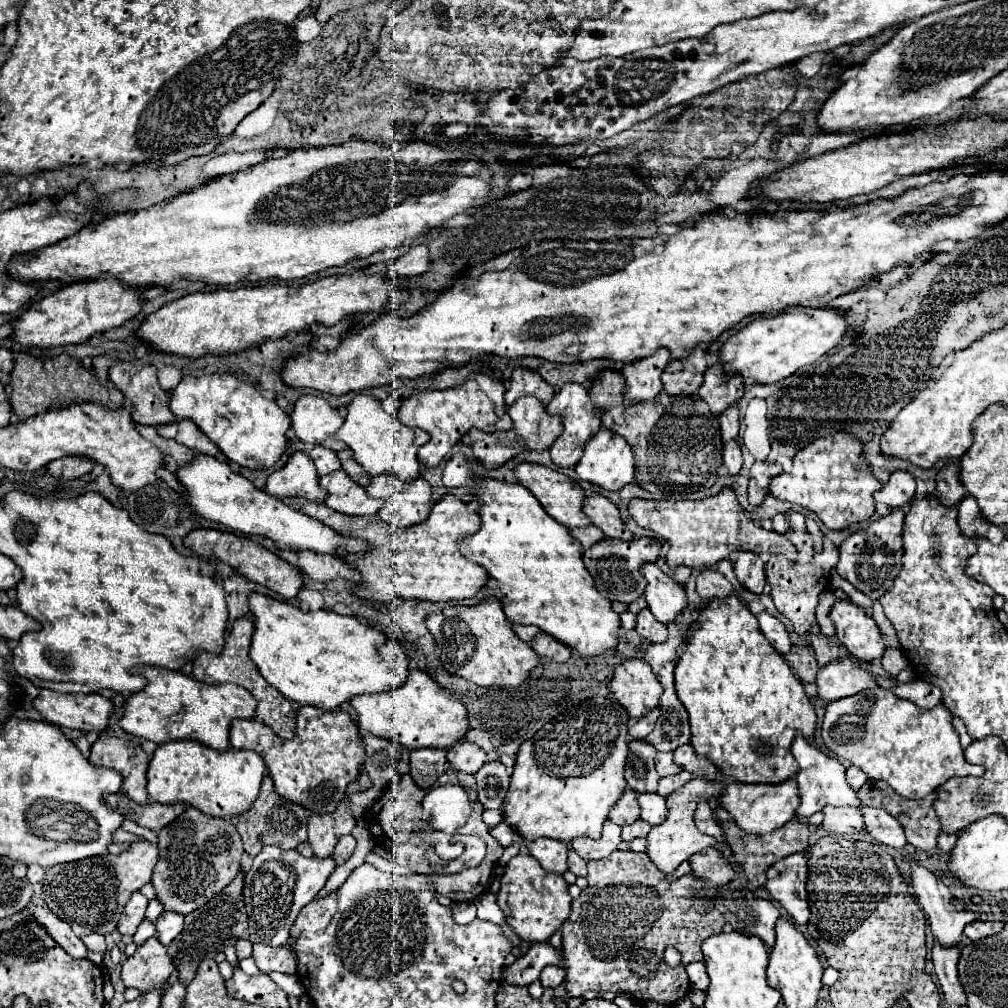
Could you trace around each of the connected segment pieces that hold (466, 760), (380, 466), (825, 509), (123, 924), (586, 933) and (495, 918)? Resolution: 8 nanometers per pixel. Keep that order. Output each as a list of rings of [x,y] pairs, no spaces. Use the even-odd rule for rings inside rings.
[[[458,741],[458,745],[448,749],[446,757],[448,757],[448,765],[454,771],[468,775],[474,775],[486,763],[486,753],[470,741]]]
[[[356,395],[348,405],[348,415],[344,425],[338,429],[338,439],[342,439],[352,451],[356,461],[366,469],[368,475],[382,475],[394,473],[400,481],[414,481],[420,475],[420,461],[418,461],[418,447],[430,441],[430,435],[418,427],[406,427],[404,423],[396,421],[390,413],[386,413],[370,395]]]
[[[840,431],[830,437],[820,437],[796,453],[794,467],[790,473],[782,473],[770,481],[770,495],[780,501],[790,501],[794,505],[800,505],[800,507],[816,513],[818,519],[828,529],[836,529],[836,531],[848,529],[852,523],[866,521],[874,515],[874,491],[882,489],[882,483],[872,473],[854,469],[854,465],[860,461],[860,457],[862,457],[862,443],[858,439],[854,439],[852,435]]]
[[[136,891],[130,901],[126,903],[124,907],[124,913],[120,915],[120,921],[118,921],[118,931],[122,935],[134,935],[136,933],[136,927],[142,923],[144,919],[144,913],[146,913],[146,907],[148,907],[148,899]]]
[[[614,851],[610,857],[588,863],[588,887],[572,901],[572,915],[562,925],[562,967],[566,971],[566,991],[568,997],[580,997],[586,991],[612,991],[614,995],[624,993],[638,1003],[654,1001],[662,1005],[672,1005],[690,991],[690,981],[684,965],[690,961],[702,961],[702,941],[720,933],[724,927],[724,917],[718,909],[710,907],[706,915],[698,915],[694,909],[694,895],[704,893],[694,877],[684,875],[674,883],[664,879],[664,873],[650,863],[646,853]],[[674,945],[682,953],[682,965],[668,967],[664,963],[664,949]]]
[[[482,893],[482,897],[474,899],[474,905],[478,909],[478,919],[492,921],[496,925],[504,923],[504,913],[500,911],[500,907],[496,903],[496,895],[494,893]]]

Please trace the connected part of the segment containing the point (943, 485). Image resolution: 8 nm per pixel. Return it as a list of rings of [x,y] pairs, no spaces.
[[[950,463],[938,471],[938,475],[936,475],[936,497],[946,507],[954,507],[966,497],[966,491],[962,489],[962,483],[958,481],[958,465],[956,463]]]

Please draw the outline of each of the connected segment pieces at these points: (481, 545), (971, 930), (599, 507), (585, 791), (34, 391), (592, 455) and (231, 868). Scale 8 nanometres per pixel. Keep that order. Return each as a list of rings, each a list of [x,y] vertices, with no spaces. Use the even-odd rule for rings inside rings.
[[[454,455],[446,463],[442,483],[448,489],[468,485],[474,493],[474,499],[484,501],[484,505],[478,509],[482,517],[482,527],[478,533],[462,539],[460,551],[466,555],[466,559],[486,567],[490,577],[498,581],[500,591],[504,595],[502,605],[508,621],[520,623],[520,625],[536,625],[540,631],[548,633],[556,641],[578,651],[582,657],[596,657],[618,645],[620,615],[612,611],[612,601],[608,597],[602,597],[600,593],[596,593],[594,579],[590,577],[582,561],[582,553],[584,553],[582,545],[578,545],[570,537],[570,531],[564,525],[560,525],[550,515],[546,515],[538,499],[526,487],[522,487],[520,483],[510,485],[506,481],[494,481],[494,479],[476,481],[474,477],[470,477],[464,455]]]
[[[976,921],[976,923],[970,923],[966,925],[964,929],[964,935],[970,939],[970,941],[980,941],[982,937],[990,937],[990,935],[996,935],[1004,929],[1004,921]]]
[[[594,493],[594,495],[586,497],[582,511],[592,519],[592,523],[596,527],[600,527],[606,533],[606,537],[620,539],[620,541],[634,539],[632,531],[626,529],[626,523],[622,521],[618,507],[610,499],[606,499],[604,495]]]
[[[610,697],[586,699],[572,711],[554,717],[532,739],[520,745],[512,783],[502,803],[504,823],[508,823],[526,841],[534,841],[540,837],[556,839],[562,843],[570,843],[574,837],[598,839],[610,809],[614,807],[622,791],[626,791],[624,765],[628,755],[628,743],[628,715]]]
[[[24,353],[16,359],[14,371],[10,373],[10,405],[20,421],[46,413],[54,405],[68,407],[76,403],[100,403],[106,409],[120,409],[124,405],[124,395],[100,385],[92,371],[84,369],[68,355],[58,355],[54,359],[34,359],[32,355]]]
[[[600,429],[586,445],[584,457],[574,471],[588,483],[606,491],[620,491],[634,481],[634,455],[624,437]]]
[[[188,807],[178,819],[158,833],[158,863],[152,885],[164,911],[190,913],[218,895],[238,873],[242,857],[242,839],[228,819],[214,819]]]

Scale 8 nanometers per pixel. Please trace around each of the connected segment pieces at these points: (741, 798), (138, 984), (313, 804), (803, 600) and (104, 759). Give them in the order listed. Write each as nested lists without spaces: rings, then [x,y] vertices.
[[[788,779],[780,785],[762,785],[762,783],[746,785],[746,783],[734,781],[724,789],[718,801],[722,809],[726,809],[732,815],[732,819],[742,831],[750,835],[762,835],[762,833],[770,833],[782,827],[786,821],[794,817],[794,809],[798,805],[798,787],[794,779]]]
[[[150,937],[136,949],[132,957],[122,963],[120,979],[126,987],[148,993],[154,989],[162,989],[172,971],[174,965],[166,953],[166,947],[156,937]]]
[[[300,707],[296,737],[286,741],[264,723],[234,721],[230,729],[230,745],[238,751],[256,751],[274,779],[276,793],[288,801],[302,805],[304,809],[324,815],[332,813],[346,797],[346,787],[358,781],[364,765],[364,745],[358,725],[342,709],[318,711],[316,707]]]
[[[790,511],[790,513],[786,513],[786,519],[790,521],[790,527],[792,527],[786,537],[798,549],[798,561],[790,563],[782,555],[772,555],[768,559],[768,565],[766,565],[766,577],[768,577],[768,585],[770,585],[770,597],[774,599],[776,609],[786,619],[790,619],[794,633],[802,639],[802,643],[806,647],[810,647],[812,643],[806,639],[806,635],[810,633],[810,627],[816,623],[814,611],[816,611],[816,605],[818,605],[818,595],[828,589],[830,571],[838,563],[838,547],[828,537],[824,537],[824,545],[820,549],[816,549],[810,533],[806,531],[806,519],[804,519],[802,513]]]
[[[102,733],[92,745],[88,759],[98,767],[120,771],[124,777],[122,793],[128,795],[134,803],[146,805],[150,801],[146,793],[146,769],[150,757],[140,747],[128,747],[124,739],[108,737],[106,733]]]

